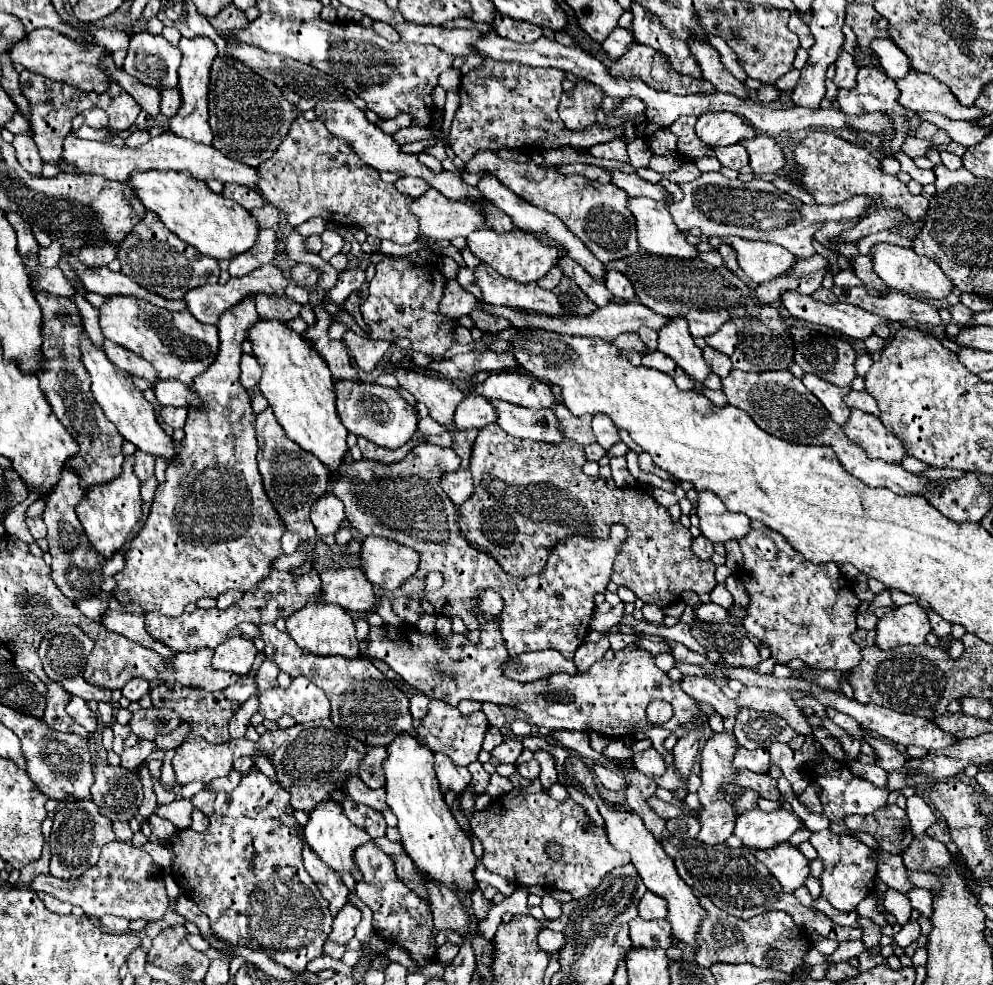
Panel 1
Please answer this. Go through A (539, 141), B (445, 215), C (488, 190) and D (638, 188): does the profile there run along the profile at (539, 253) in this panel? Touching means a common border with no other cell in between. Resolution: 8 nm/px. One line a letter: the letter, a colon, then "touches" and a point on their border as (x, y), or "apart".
A: apart
B: touches (476, 231)
C: touches (525, 230)
D: apart

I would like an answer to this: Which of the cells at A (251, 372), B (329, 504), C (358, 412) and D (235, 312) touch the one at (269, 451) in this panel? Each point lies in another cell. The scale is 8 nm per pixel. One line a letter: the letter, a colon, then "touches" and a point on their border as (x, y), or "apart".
A: apart
B: touches (310, 513)
C: apart
D: touches (261, 477)

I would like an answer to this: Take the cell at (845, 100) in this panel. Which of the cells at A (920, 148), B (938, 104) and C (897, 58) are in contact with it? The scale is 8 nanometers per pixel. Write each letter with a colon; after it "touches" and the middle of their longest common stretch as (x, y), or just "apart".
A: touches (902, 143)
B: touches (897, 96)
C: touches (885, 72)

